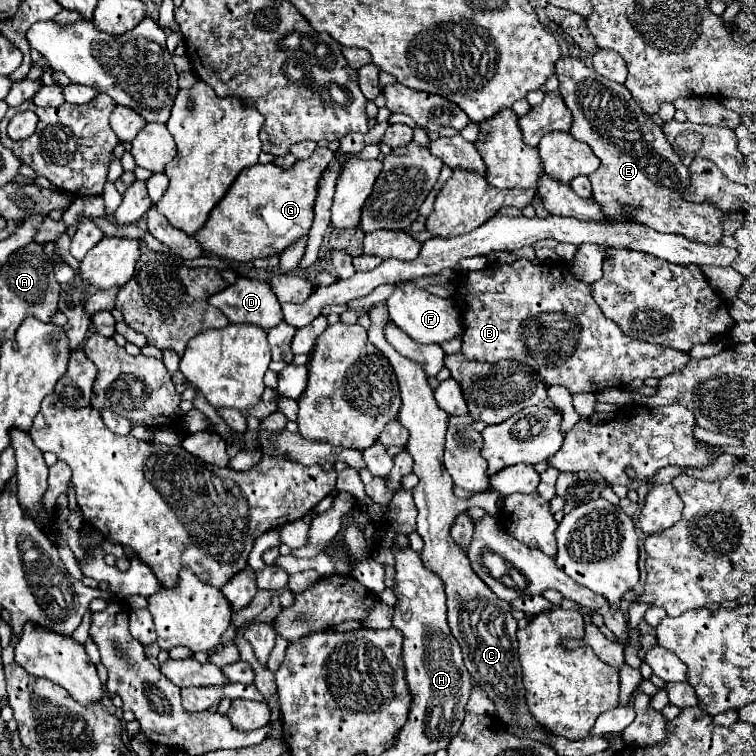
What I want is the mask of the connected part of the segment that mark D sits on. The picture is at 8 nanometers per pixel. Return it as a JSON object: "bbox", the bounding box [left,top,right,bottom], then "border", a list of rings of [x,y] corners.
{"bbox":[207,277,281,329],"border":[[[239,277],[207,301],[221,309],[231,323],[253,323],[271,329],[281,321],[279,299],[265,281]]]}

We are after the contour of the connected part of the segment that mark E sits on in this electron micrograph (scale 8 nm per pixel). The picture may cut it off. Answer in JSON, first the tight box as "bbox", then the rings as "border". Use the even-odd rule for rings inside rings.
{"bbox":[555,57,728,245],"border":[[[573,57],[555,61],[559,93],[573,115],[571,135],[587,143],[601,159],[601,167],[589,175],[593,199],[607,217],[629,219],[659,233],[677,233],[705,245],[717,245],[723,229],[721,219],[728,212],[707,203],[687,203],[681,195],[689,183],[689,171],[667,143],[661,127],[639,111],[627,87],[609,81]]]}

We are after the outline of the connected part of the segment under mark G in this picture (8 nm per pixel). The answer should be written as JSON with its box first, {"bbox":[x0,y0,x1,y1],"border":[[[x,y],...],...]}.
{"bbox":[193,147,335,263],"border":[[[317,147],[311,157],[295,163],[291,171],[283,171],[273,163],[257,163],[243,169],[227,195],[213,207],[207,223],[193,237],[201,243],[203,251],[241,263],[281,253],[295,243],[295,239],[309,233],[317,197],[317,179],[333,157],[335,153],[331,149]]]}

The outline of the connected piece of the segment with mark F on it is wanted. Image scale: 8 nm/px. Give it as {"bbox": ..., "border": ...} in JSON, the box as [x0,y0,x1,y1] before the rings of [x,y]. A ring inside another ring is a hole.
{"bbox":[387,281,461,343],"border":[[[413,281],[395,283],[393,295],[387,299],[387,309],[389,309],[391,321],[399,329],[403,329],[407,335],[411,335],[411,339],[415,339],[419,343],[443,343],[461,331],[461,325],[457,321],[459,307],[455,305],[455,301],[435,297],[435,295],[427,293],[425,289],[417,287]]]}

